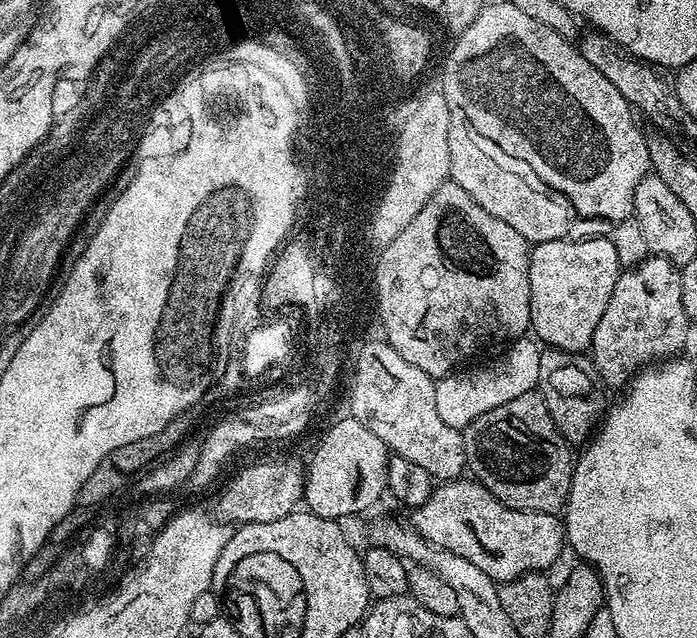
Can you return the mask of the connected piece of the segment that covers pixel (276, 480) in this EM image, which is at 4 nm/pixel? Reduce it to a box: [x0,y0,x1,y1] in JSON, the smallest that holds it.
[219,460,306,526]

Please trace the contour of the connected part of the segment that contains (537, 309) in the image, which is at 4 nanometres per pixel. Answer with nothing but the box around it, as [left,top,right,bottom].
[530,236,622,353]

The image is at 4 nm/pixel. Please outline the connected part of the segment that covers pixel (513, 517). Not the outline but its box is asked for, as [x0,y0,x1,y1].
[410,478,566,582]

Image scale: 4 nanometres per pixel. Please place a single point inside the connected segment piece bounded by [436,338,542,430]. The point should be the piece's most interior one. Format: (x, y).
(462, 396)

